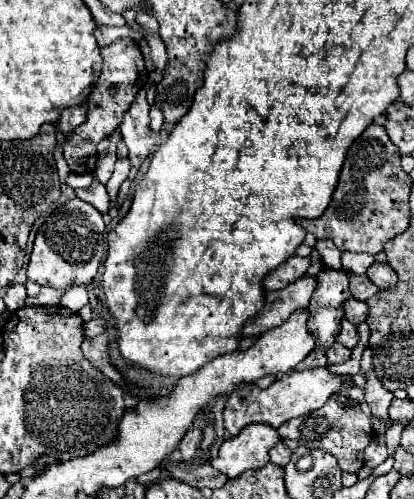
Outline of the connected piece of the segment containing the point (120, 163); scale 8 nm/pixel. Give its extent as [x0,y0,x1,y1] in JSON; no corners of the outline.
[107,157,129,201]

